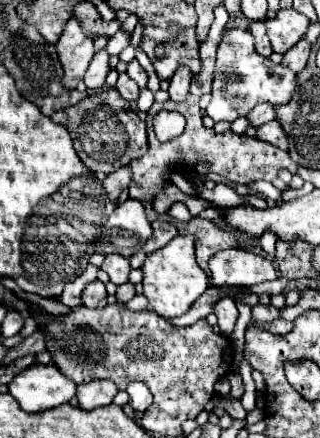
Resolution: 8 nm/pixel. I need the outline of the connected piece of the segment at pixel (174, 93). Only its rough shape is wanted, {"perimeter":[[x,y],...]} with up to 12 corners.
{"perimeter":[[179,66],[171,78],[169,96],[183,102],[189,94],[193,72]]}

